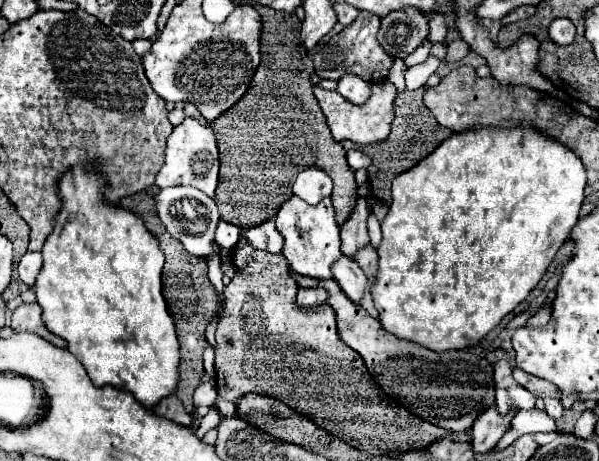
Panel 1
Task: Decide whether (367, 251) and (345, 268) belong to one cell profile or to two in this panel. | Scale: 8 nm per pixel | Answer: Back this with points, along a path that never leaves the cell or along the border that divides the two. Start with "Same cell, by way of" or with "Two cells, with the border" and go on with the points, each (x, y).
Two cells, with the border (353, 258), (355, 260), (355, 263), (359, 265), (360, 270), (363, 270), (363, 273), (367, 276), (368, 279)

